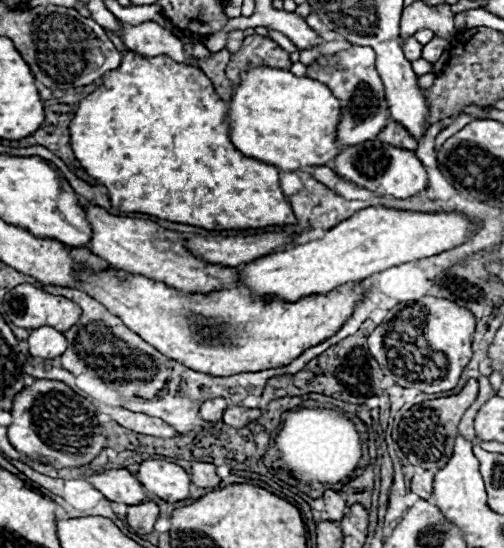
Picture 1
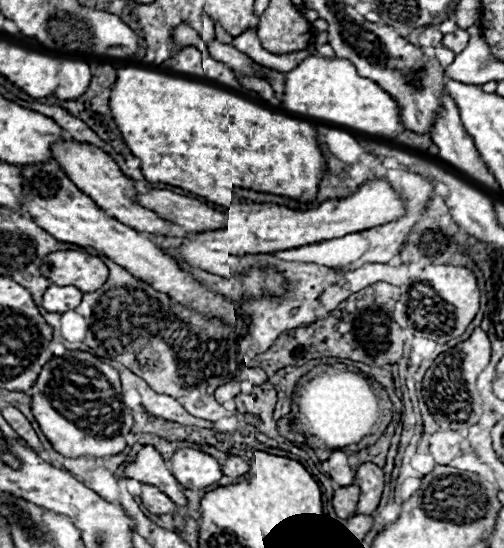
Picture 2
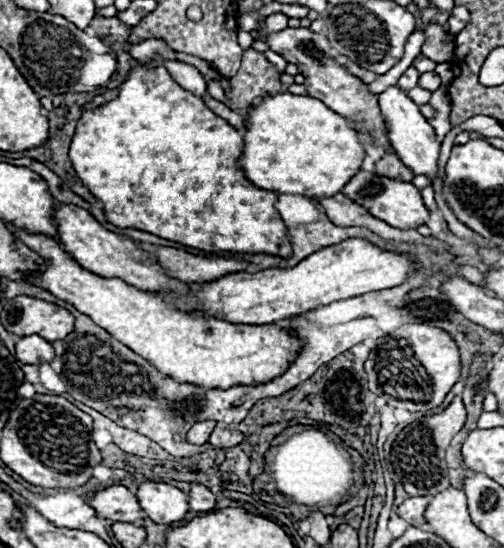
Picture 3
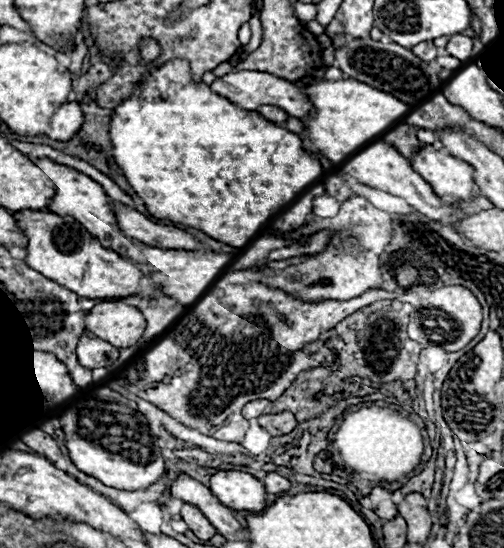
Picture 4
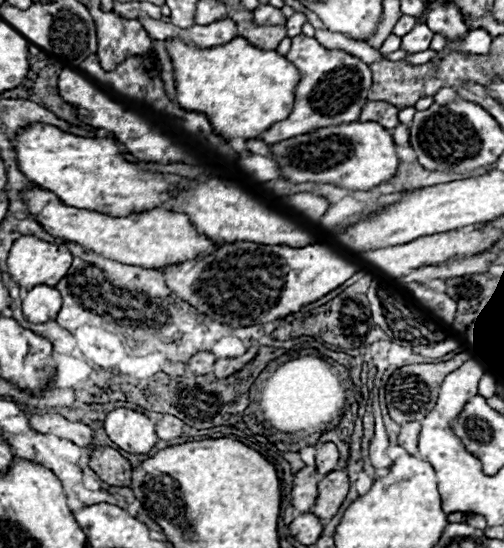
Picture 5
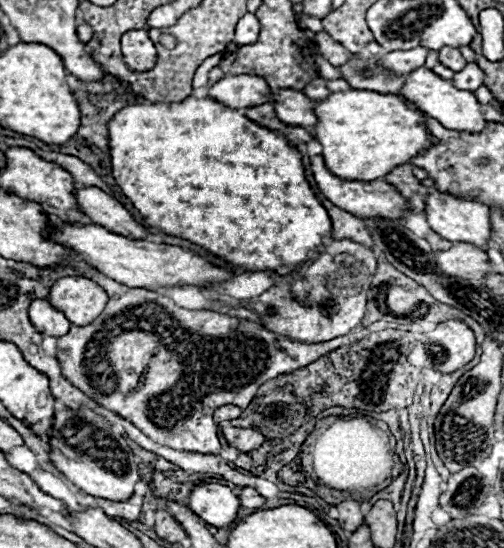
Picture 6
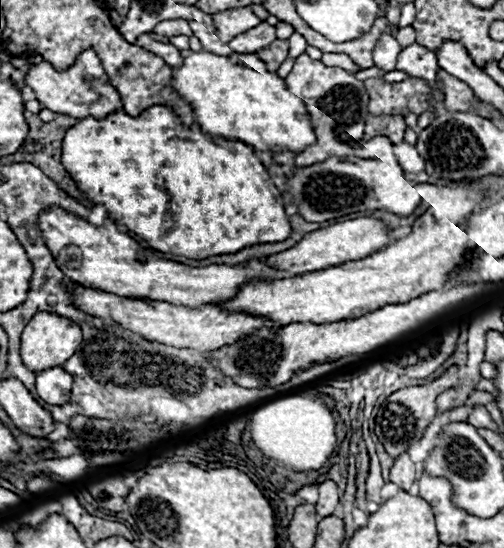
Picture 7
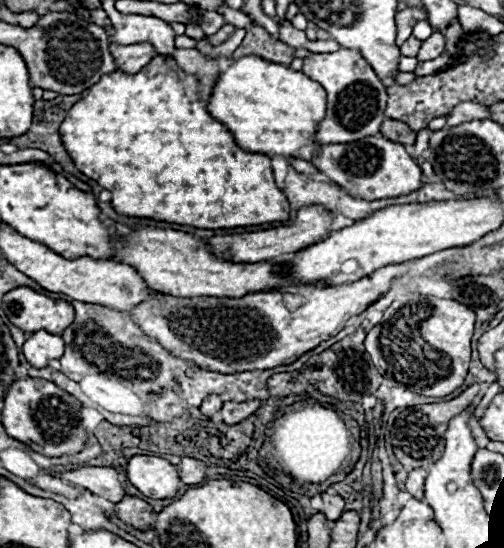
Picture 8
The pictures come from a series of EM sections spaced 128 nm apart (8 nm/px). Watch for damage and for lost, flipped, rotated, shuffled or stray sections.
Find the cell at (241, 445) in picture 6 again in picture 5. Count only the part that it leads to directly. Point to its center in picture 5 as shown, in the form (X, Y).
(224, 368)

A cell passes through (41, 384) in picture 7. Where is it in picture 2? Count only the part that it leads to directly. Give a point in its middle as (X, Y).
(58, 299)

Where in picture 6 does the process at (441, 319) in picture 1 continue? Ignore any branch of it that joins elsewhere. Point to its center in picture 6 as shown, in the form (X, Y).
(452, 346)

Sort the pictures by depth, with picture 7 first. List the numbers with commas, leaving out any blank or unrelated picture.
7, 5, 8, 1, 3, 2, 4, 6

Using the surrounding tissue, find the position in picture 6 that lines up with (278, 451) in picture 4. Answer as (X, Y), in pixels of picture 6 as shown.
(242, 459)

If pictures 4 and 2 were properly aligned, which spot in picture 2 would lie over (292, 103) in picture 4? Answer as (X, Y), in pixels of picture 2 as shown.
(290, 84)

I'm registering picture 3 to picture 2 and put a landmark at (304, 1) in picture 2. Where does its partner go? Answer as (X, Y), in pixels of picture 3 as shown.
(284, 45)

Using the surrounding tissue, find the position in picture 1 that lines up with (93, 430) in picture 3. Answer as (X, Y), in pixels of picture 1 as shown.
(107, 415)

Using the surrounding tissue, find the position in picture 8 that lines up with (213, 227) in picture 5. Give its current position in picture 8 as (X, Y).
(202, 284)

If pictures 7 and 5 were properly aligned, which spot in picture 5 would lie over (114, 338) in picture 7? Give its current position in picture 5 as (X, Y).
(99, 261)

